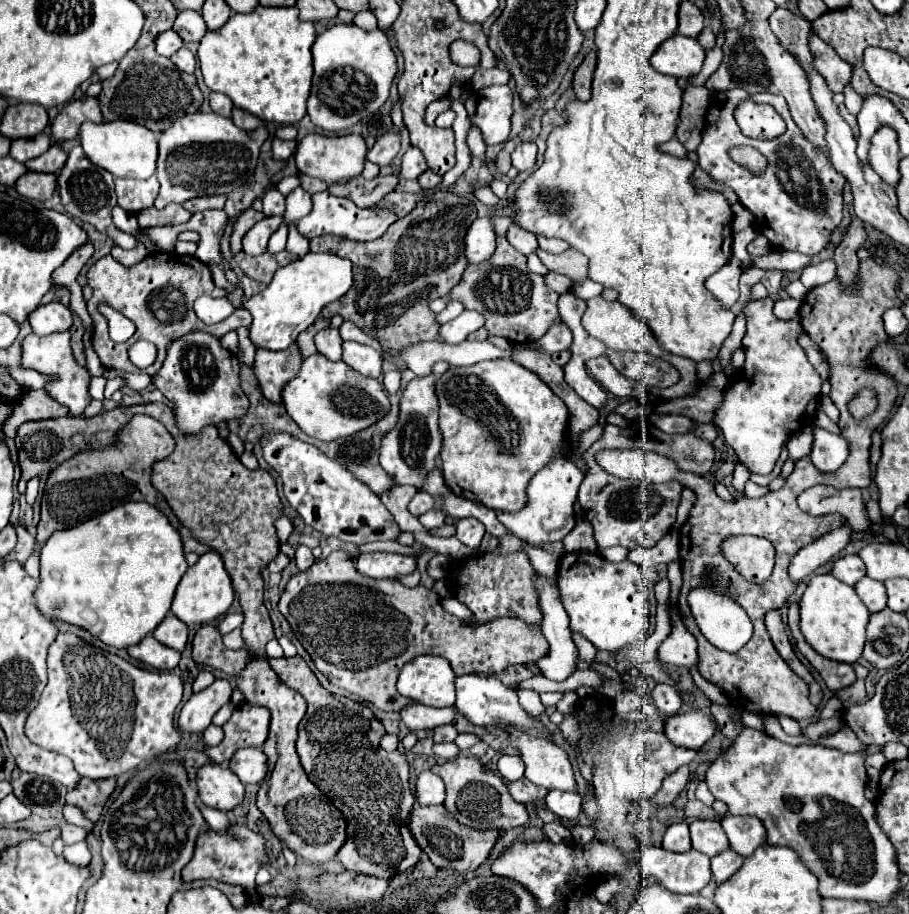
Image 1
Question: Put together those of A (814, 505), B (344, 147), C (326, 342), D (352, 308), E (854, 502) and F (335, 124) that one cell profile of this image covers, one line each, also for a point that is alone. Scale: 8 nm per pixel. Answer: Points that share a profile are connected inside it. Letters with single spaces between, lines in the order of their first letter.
A E
B
C
D
F

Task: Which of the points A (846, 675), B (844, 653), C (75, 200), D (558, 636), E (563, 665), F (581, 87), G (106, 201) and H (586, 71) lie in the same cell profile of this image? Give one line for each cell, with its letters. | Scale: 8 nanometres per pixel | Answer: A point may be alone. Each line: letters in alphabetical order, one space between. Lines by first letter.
A
B
C G
D E
F H

